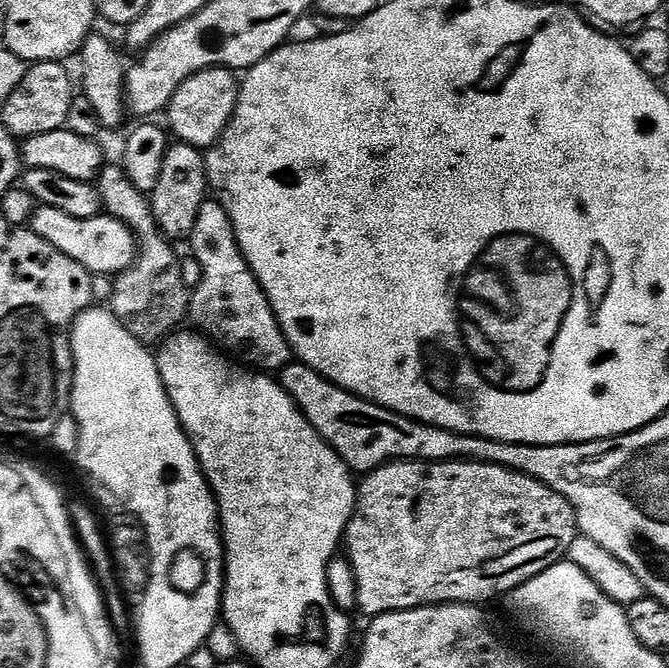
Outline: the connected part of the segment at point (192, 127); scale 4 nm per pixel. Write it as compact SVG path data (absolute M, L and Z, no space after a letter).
M208 68L205 72L186 78L186 82L178 86L174 98L167 106L166 117L168 116L169 124L167 127L179 143L207 150L219 141L220 135L232 121L240 97L241 81L238 76L236 80L236 76L235 71L227 68Z

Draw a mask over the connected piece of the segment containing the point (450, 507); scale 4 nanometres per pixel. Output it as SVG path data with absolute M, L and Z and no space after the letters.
M398 460L389 462L367 473L359 481L356 494L356 510L352 513L352 521L348 523L346 548L348 544L348 560L352 563L352 572L356 575L356 604L368 618L381 616L387 612L401 612L411 608L425 608L431 604L475 604L483 605L483 600L492 600L495 596L507 597L518 586L522 586L530 578L542 574L550 566L559 564L565 559L570 546L576 541L576 511L550 486L538 482L521 472L503 468L497 464L479 464L476 460Z

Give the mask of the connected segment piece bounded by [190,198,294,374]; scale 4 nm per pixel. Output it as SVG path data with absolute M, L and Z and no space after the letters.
M205 199L194 222L191 244L191 255L202 266L202 282L190 292L191 323L196 323L195 327L225 353L241 356L245 365L265 374L279 373L287 364L293 363L292 347L276 321L272 304L238 246L230 214L226 214L219 200Z

